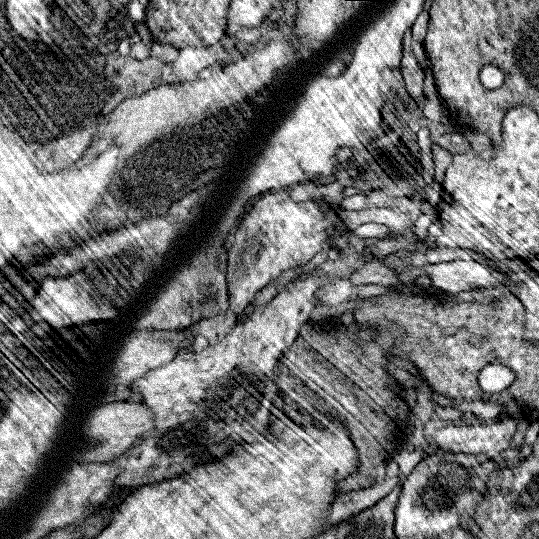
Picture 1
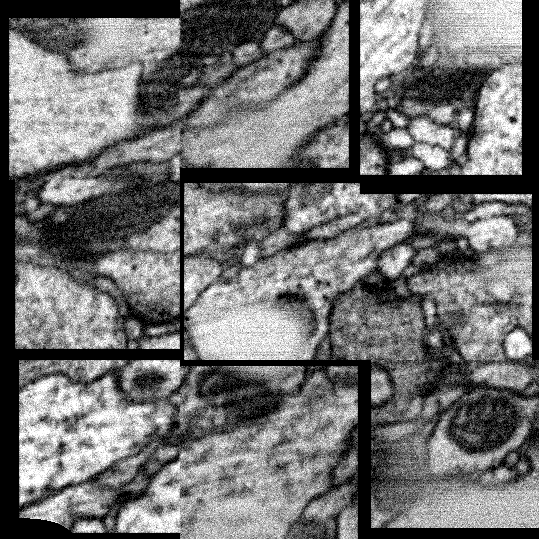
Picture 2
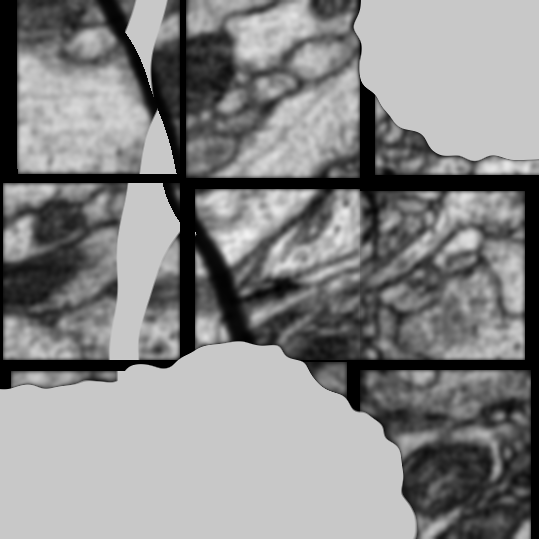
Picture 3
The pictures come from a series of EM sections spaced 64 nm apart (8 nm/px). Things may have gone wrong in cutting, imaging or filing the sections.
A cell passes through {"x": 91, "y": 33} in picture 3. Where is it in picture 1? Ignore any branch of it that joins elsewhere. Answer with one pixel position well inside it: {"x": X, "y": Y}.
{"x": 59, "y": 154}

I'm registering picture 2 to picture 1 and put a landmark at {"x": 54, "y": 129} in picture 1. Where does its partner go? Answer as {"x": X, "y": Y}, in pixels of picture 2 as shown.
{"x": 70, "y": 39}

